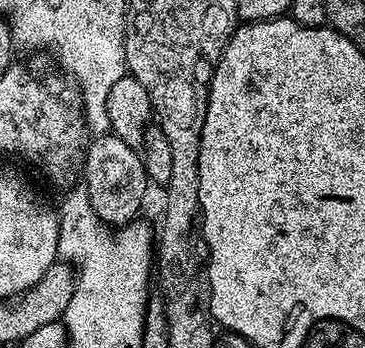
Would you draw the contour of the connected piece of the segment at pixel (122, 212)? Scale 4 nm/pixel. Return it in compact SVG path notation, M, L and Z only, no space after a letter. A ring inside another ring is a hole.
M113 133L99 134L89 140L80 171L84 179L86 175L84 186L88 193L88 201L102 223L117 229L133 224L139 218L138 210L142 207L148 180L142 156L135 148L120 141L120 137Z

